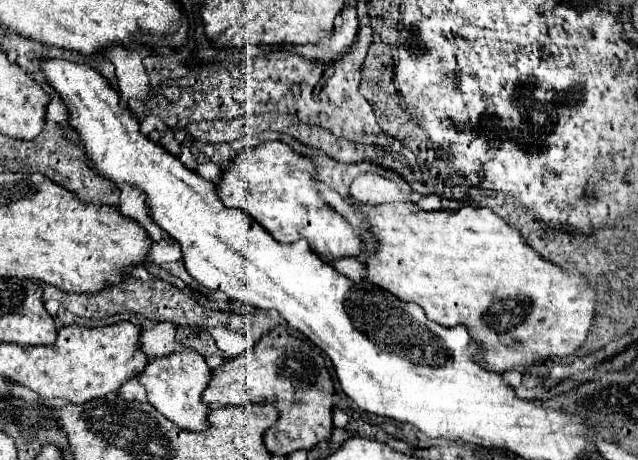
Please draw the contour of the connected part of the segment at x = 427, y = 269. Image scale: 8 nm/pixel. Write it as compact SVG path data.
M383 203L377 207L369 207L369 205L351 205L355 213L365 215L365 221L373 233L373 237L377 239L379 247L373 253L373 265L365 265L365 279L373 281L375 285L379 285L381 289L389 291L391 295L397 295L401 301L407 303L417 303L425 309L425 315L429 321L435 321L443 327L455 327L455 325L465 325L469 327L469 333L473 337L477 337L479 347L481 347L481 355L489 357L489 361L485 361L487 367L501 367L503 369L513 369L513 367L531 367L533 359L549 359L553 355L561 357L561 355L573 355L585 341L589 327L593 323L593 313L595 313L595 303L597 303L597 291L595 287L587 285L585 277L579 271L569 271L569 269L561 269L549 261L545 261L543 257L539 257L527 243L525 239L519 235L517 229L509 227L499 215L495 215L491 209L477 209L477 207L461 207L457 211L421 211L415 203Z

